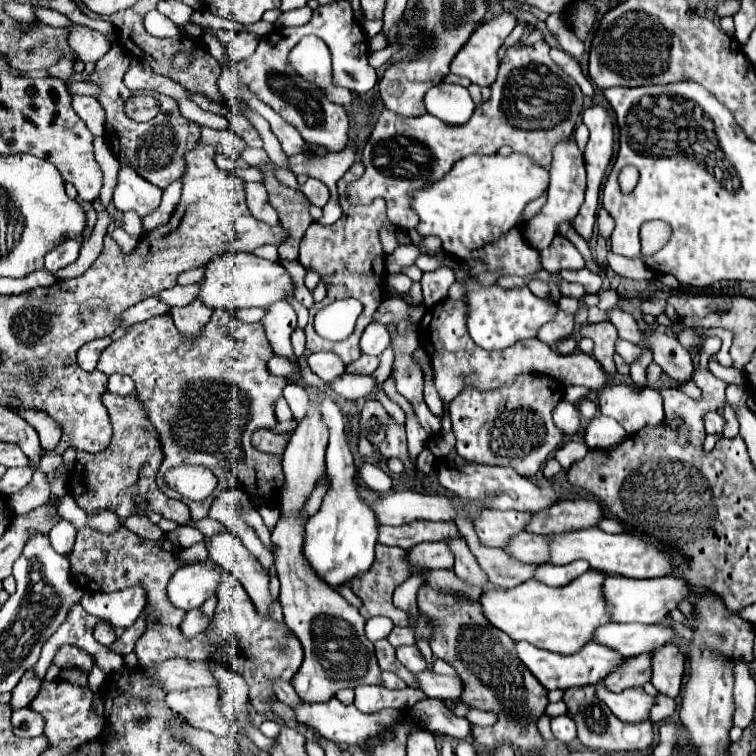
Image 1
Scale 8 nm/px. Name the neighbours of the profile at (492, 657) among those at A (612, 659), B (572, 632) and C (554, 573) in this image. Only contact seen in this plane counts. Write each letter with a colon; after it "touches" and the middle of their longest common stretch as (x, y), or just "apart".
A: touches (529, 669)
B: touches (495, 625)
C: apart

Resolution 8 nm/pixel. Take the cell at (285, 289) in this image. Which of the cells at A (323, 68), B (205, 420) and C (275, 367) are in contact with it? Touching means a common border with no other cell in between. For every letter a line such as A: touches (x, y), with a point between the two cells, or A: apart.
A: apart
B: touches (224, 309)
C: apart

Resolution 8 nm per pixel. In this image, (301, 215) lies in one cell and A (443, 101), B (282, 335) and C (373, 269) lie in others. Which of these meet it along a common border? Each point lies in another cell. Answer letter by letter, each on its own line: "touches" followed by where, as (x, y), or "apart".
A: apart
B: apart
C: touches (302, 238)

